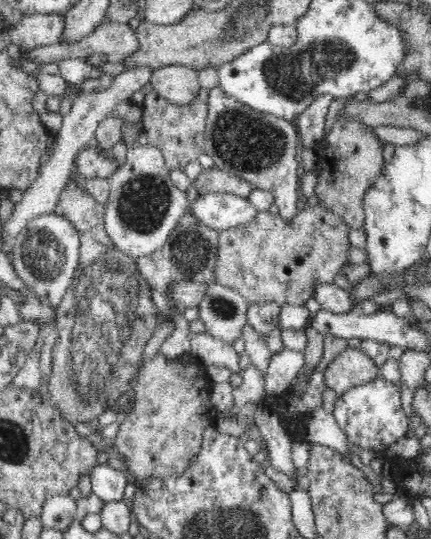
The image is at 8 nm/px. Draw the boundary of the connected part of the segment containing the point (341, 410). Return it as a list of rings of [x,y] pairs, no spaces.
[[[381,375],[339,396],[332,415],[347,433],[347,442],[372,450],[374,456],[385,453],[386,448],[404,436],[408,430],[409,420],[401,407],[401,386],[399,383],[387,381]]]

